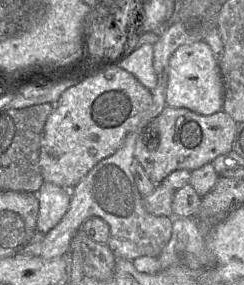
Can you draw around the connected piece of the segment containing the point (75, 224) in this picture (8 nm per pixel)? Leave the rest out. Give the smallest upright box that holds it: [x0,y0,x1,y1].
[33,131,173,261]

